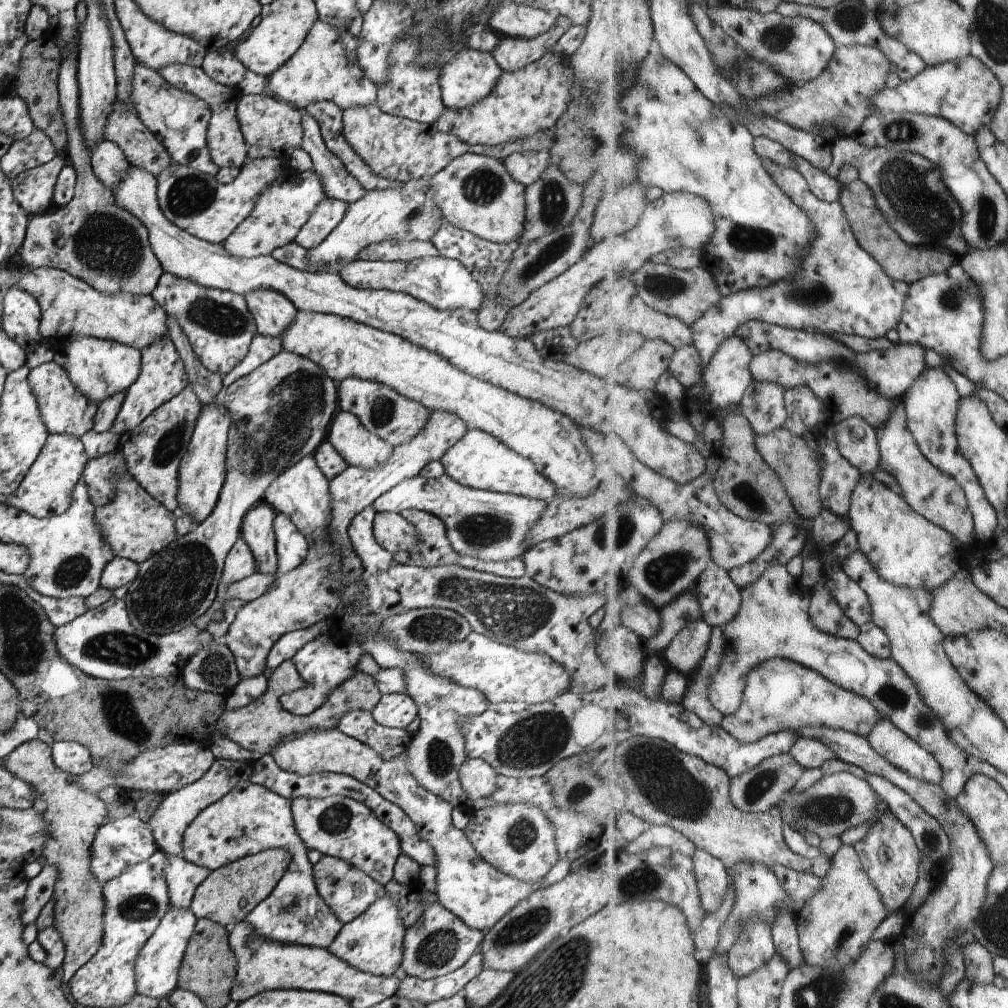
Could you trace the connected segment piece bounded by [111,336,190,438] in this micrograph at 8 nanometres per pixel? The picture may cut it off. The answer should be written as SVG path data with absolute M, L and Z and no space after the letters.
M169 336L158 340L156 344L142 348L142 368L136 382L125 392L125 400L112 424L111 431L124 438L136 429L156 408L175 398L182 390L189 387L185 366L176 352Z

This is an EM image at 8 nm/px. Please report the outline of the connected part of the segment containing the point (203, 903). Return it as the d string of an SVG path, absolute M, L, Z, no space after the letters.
M272 848L222 866L212 871L198 886L191 903L191 910L198 919L212 920L230 929L243 922L256 906L268 898L276 884L286 874L290 862L292 856L288 850Z

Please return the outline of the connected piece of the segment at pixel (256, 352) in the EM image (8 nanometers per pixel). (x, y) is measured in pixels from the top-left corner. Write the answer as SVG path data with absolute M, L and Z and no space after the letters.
M255 335L253 340L250 342L250 347L246 358L239 364L236 364L228 374L223 377L223 384L227 388L230 384L240 380L244 376L248 376L250 372L253 372L279 354L283 350L281 344L281 338L272 338L272 336Z

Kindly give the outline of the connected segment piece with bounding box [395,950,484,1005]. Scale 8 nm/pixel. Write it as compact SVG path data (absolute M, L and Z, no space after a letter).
M477 950L454 972L427 980L412 978L400 973L400 988L396 990L395 996L406 998L410 1002L429 1003L451 998L455 996L470 980L480 975L483 969L484 956Z

